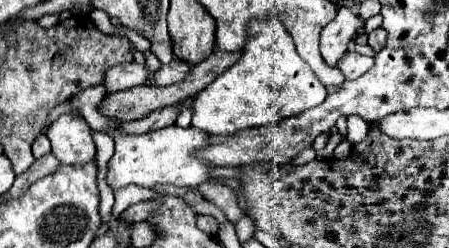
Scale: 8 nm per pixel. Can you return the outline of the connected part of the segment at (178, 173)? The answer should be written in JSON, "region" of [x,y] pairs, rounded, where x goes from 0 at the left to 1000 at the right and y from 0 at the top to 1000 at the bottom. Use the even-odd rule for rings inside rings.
{"region":[[[252,492],[238,524],[229,524],[256,565],[256,621],[238,653],[238,710],[234,734],[247,750],[252,774],[265,758],[278,758],[287,742],[332,758],[341,766],[345,750],[403,750],[403,758],[425,758],[452,742],[465,710],[461,694],[470,685],[465,661],[448,653],[434,637],[434,605],[457,589],[465,540],[421,508],[421,516],[399,516],[399,508],[372,508],[345,532],[327,540],[283,540],[269,524],[265,492]]]}

